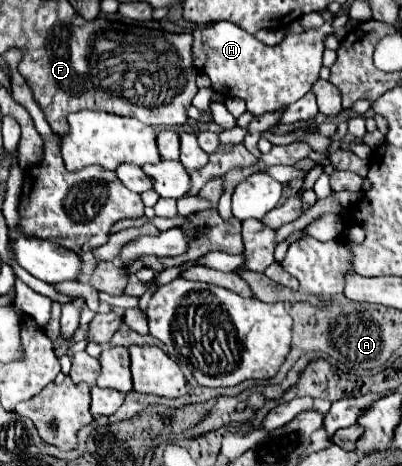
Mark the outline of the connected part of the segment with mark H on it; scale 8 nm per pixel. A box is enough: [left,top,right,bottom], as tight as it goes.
[193,21,333,115]

